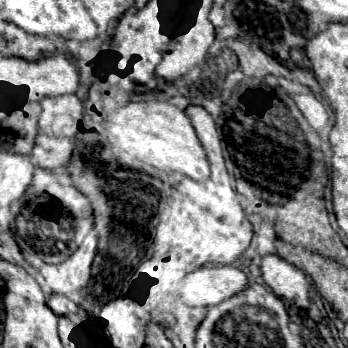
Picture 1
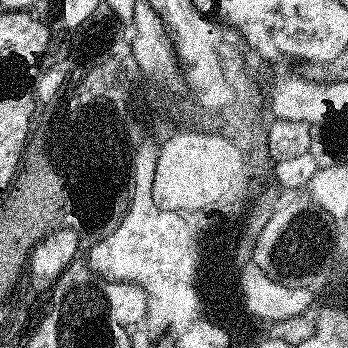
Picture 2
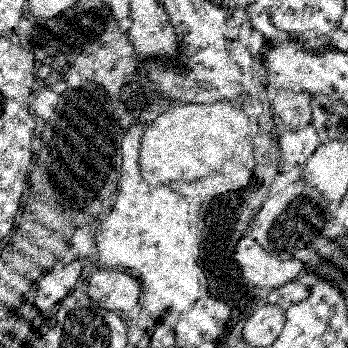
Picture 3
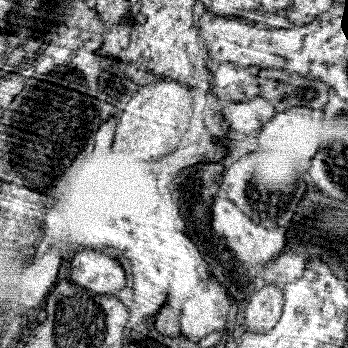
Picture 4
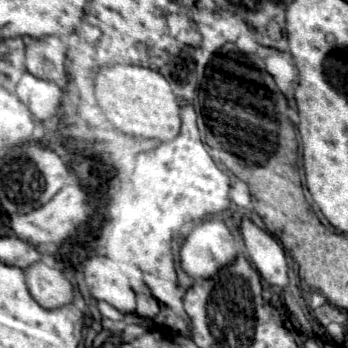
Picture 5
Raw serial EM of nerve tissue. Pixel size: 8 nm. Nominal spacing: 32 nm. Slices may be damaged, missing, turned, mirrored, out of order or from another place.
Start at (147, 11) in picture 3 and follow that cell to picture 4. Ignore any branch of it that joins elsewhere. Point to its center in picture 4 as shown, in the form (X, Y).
(111, 6)

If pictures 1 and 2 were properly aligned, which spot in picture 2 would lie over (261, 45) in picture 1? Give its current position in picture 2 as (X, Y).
(93, 65)

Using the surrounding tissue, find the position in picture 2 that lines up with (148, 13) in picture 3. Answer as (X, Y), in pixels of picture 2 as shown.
(146, 23)

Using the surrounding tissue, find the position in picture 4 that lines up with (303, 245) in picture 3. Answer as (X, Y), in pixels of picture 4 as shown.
(282, 211)

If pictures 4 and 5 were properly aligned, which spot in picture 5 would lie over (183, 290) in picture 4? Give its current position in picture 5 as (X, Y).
(126, 267)

